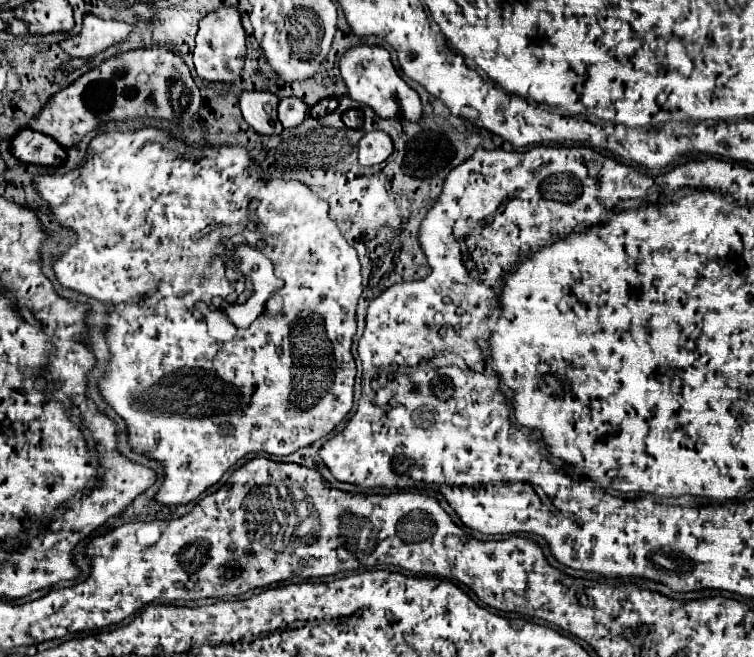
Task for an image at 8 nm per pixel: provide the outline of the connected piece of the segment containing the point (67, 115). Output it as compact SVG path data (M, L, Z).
M166 45L138 47L126 53L118 53L96 69L78 77L72 85L52 95L40 113L28 123L30 129L50 135L64 147L76 145L86 133L110 119L150 117L166 119L188 127L200 107L200 89L196 87L188 65Z

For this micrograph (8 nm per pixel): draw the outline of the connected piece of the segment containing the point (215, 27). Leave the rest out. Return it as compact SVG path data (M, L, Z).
M220 7L200 21L194 47L196 73L206 81L232 81L242 73L246 53L246 31L240 21L240 11L234 7Z

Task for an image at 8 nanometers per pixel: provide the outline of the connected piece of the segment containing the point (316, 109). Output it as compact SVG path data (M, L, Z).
M326 97L326 99L318 101L318 103L310 109L310 115L314 115L314 117L322 117L322 115L330 113L334 107L336 107L336 99L334 99L334 97Z

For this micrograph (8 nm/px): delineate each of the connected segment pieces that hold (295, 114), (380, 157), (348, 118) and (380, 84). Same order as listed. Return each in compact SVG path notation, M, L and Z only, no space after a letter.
M286 97L280 99L278 103L278 119L282 123L282 127L290 129L296 127L296 123L302 123L302 117L306 117L306 103L302 103L296 97Z
M370 131L358 143L360 165L378 165L392 153L392 139L384 131Z
M358 108L350 109L343 114L342 121L347 127L360 129L363 126L363 112Z
M356 45L344 51L340 57L340 71L354 101L360 101L372 107L380 117L388 119L394 115L402 115L404 119L420 119L422 105L420 97L414 89L410 89L402 77L396 73L390 53L378 45Z

